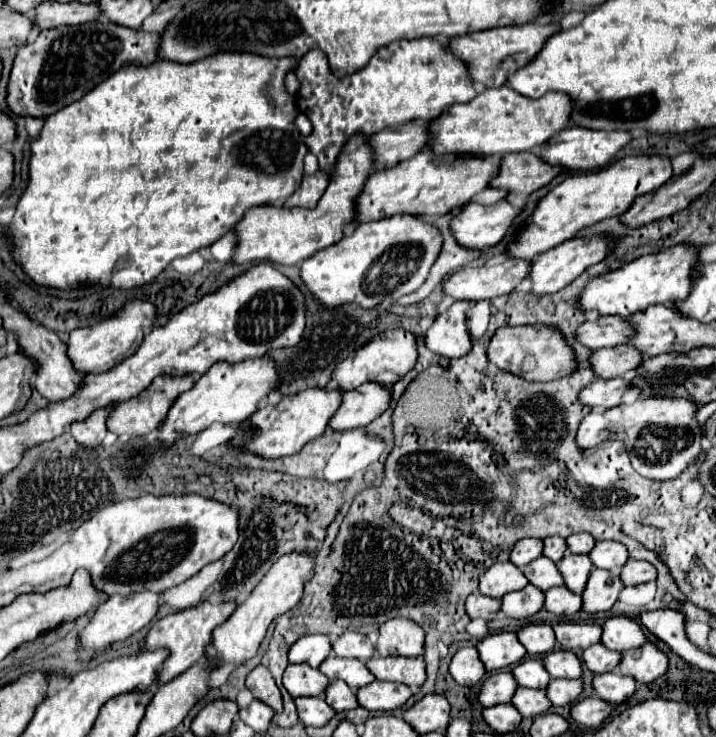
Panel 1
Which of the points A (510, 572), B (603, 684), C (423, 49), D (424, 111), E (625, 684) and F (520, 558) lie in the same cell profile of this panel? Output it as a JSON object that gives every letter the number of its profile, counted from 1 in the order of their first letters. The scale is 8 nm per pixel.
{"A":1,"B":2,"C":3,"D":3,"E":2,"F":4}

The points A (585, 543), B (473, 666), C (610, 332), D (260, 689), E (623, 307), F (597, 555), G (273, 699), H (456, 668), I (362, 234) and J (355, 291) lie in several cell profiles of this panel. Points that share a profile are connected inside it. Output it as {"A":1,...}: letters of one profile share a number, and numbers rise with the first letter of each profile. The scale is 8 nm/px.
{"A":1,"B":2,"C":3,"D":4,"E":5,"F":6,"G":4,"H":2,"I":7,"J":7}

